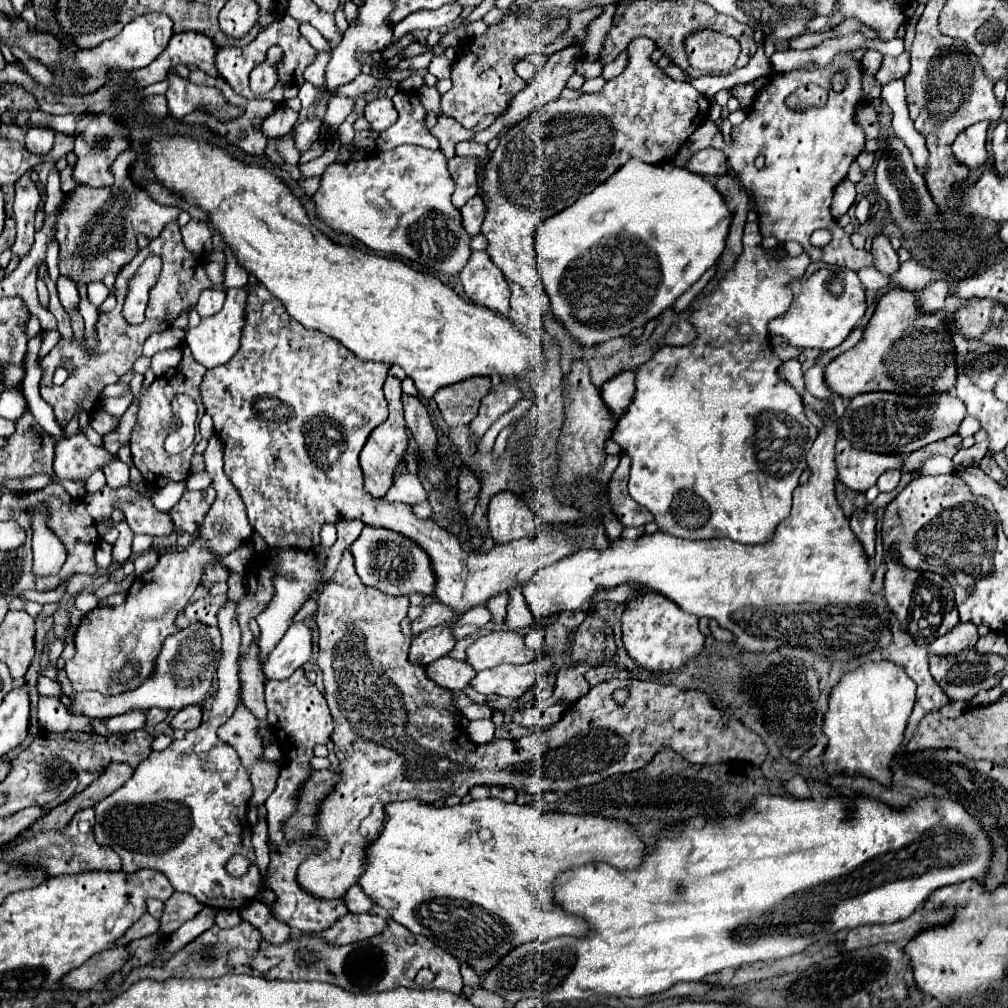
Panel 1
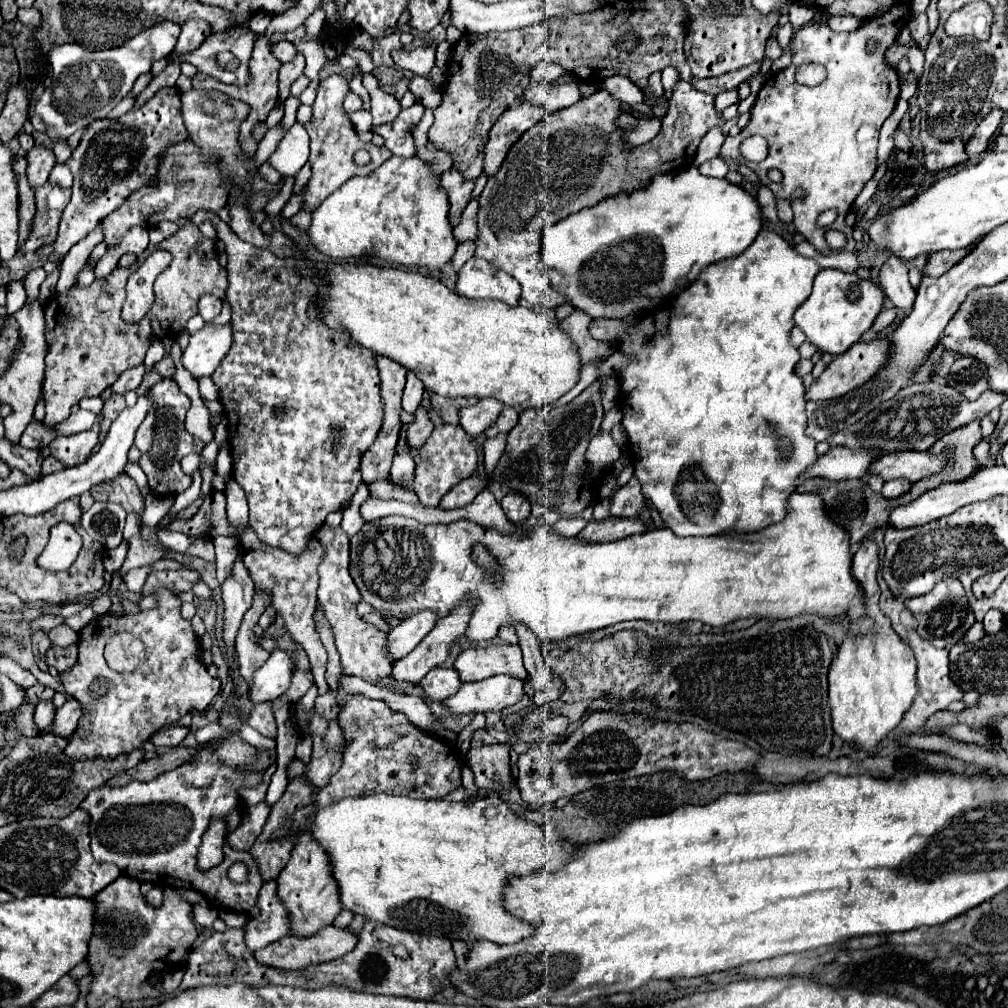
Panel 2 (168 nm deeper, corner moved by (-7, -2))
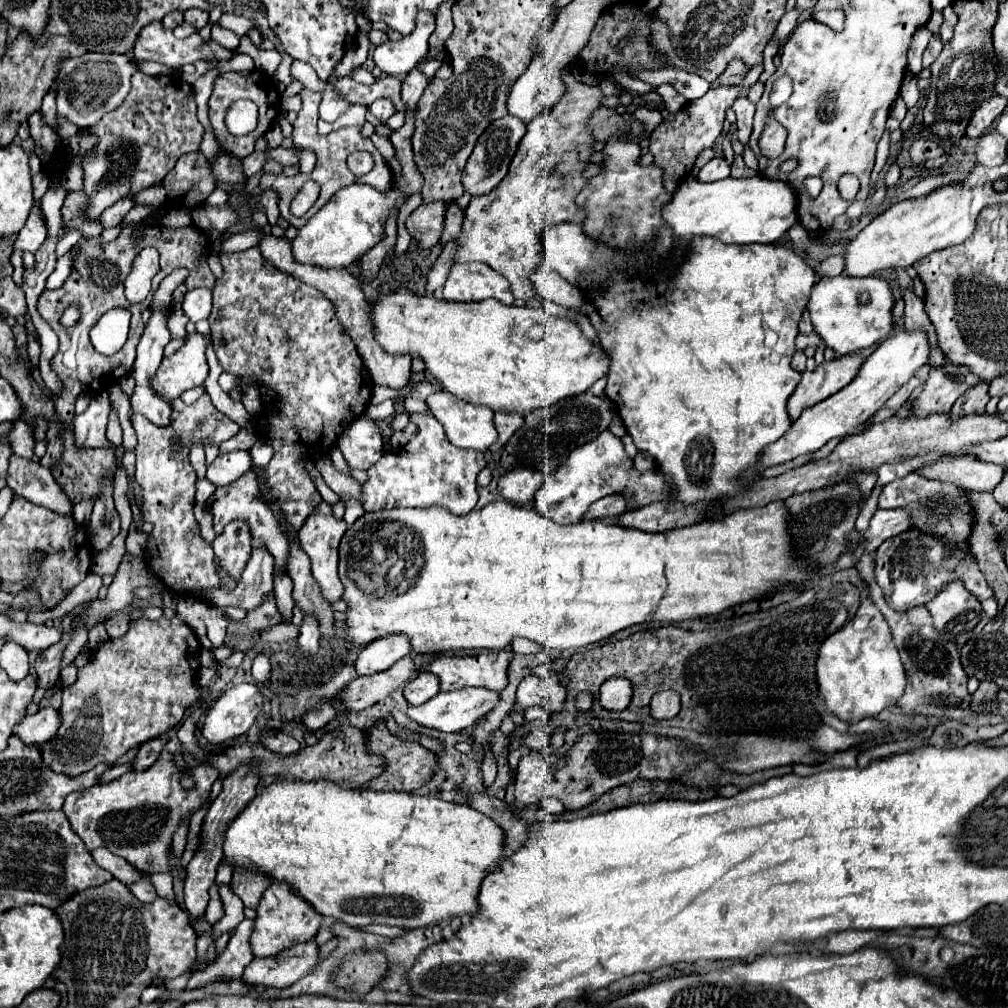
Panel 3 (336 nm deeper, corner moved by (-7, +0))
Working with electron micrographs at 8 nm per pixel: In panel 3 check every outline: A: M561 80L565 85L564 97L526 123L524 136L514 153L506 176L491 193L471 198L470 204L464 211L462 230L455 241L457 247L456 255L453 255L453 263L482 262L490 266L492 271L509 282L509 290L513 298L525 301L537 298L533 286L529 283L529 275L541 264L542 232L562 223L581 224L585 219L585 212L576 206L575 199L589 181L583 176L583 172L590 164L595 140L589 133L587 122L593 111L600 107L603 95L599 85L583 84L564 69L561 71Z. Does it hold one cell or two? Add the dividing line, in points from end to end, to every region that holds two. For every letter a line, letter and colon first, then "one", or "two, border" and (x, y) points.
A: one

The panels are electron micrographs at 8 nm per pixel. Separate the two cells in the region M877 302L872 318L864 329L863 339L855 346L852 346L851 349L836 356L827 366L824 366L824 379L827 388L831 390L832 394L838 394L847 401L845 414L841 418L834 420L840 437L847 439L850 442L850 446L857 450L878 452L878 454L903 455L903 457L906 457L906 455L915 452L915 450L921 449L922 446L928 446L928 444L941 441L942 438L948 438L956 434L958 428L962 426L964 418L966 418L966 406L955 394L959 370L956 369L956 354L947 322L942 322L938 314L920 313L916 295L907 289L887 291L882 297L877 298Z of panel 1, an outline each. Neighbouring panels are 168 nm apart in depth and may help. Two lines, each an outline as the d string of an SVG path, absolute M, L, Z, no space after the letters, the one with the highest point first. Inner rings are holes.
M894 289L890 292L887 291L882 297L877 298L877 302L878 303L876 304L877 306L874 310L874 313L872 314L872 318L864 329L863 339L855 344L855 346L852 346L851 349L846 350L846 352L841 353L841 355L836 356L834 360L831 360L831 362L827 364L827 366L824 366L825 384L827 384L827 388L831 390L832 394L838 394L847 401L855 398L855 396L857 396L858 394L866 394L867 392L878 391L921 396L930 396L931 394L955 393L959 370L956 369L956 354L953 347L954 344L949 333L950 328L949 326L947 326L947 322L942 322L938 314L920 313L920 310L917 306L916 295L912 293L912 291L908 291L907 289Z
M878 391L847 400L845 414L834 422L840 437L847 439L854 449L906 457L922 446L956 434L964 418L966 406L955 393L921 396Z

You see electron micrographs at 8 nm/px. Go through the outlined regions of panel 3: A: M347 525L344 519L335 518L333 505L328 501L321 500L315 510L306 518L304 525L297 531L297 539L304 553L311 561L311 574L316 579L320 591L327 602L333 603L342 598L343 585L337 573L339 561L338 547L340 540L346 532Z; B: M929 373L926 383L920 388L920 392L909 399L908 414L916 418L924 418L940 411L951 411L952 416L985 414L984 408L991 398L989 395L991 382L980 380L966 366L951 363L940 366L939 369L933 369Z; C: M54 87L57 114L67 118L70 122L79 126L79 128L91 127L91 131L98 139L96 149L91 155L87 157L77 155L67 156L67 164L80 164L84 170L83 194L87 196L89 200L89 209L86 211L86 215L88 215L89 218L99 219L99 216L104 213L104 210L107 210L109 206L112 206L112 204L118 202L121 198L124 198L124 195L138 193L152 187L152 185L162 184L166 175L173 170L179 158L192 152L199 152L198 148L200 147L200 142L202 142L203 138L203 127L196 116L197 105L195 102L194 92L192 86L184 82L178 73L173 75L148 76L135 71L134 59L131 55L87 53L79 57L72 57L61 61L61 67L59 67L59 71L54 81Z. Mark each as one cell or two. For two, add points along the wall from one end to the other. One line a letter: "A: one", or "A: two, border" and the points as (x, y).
A: one
B: two, border (980, 380), (968, 387), (953, 402), (951, 410)
C: two, border (135, 71), (129, 80), (128, 91), (119, 104), (114, 109), (108, 110), (91, 127)

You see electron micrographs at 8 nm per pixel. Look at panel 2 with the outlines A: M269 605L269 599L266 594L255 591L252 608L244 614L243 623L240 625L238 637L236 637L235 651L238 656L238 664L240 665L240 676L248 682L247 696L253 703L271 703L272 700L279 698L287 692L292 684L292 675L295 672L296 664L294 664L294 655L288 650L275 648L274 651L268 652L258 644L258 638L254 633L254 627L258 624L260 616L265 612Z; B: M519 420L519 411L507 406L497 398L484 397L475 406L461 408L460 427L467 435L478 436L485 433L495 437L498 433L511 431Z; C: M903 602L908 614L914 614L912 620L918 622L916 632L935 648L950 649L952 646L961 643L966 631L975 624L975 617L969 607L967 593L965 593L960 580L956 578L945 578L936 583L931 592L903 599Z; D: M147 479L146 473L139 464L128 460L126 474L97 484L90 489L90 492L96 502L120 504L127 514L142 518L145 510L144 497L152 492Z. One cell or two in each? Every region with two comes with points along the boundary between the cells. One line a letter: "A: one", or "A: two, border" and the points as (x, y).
A: two, border (271, 652), (252, 675), (251, 687)
B: two, border (504, 404), (495, 419), (484, 430), (485, 432)
C: one
D: two, border (125, 474), (135, 482), (137, 489), (145, 496)

